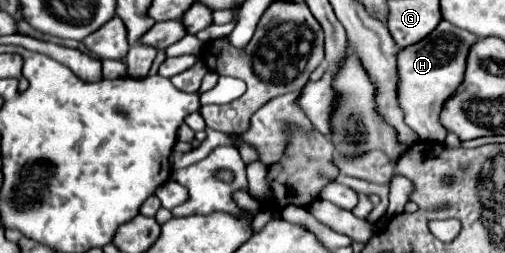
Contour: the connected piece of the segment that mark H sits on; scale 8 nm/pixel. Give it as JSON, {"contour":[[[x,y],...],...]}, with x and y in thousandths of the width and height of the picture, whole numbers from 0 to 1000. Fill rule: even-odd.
{"contour":[[[871,83],[871,99],[824,178],[808,178],[808,194],[788,194],[784,281],[788,281],[788,415],[800,447],[804,494],[828,526],[836,557],[875,565],[883,542],[879,502],[867,478],[867,447],[879,399],[899,368],[899,352],[915,320],[923,217],[935,170],[947,146],[891,99],[887,83]]]}

